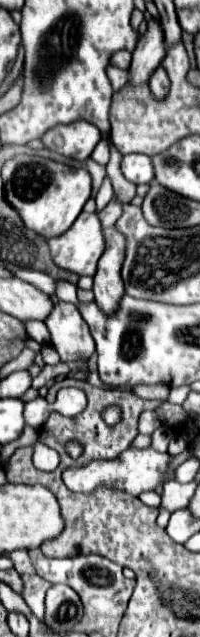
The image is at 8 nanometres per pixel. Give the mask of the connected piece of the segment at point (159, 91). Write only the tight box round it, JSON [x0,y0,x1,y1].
[150,66,170,100]

